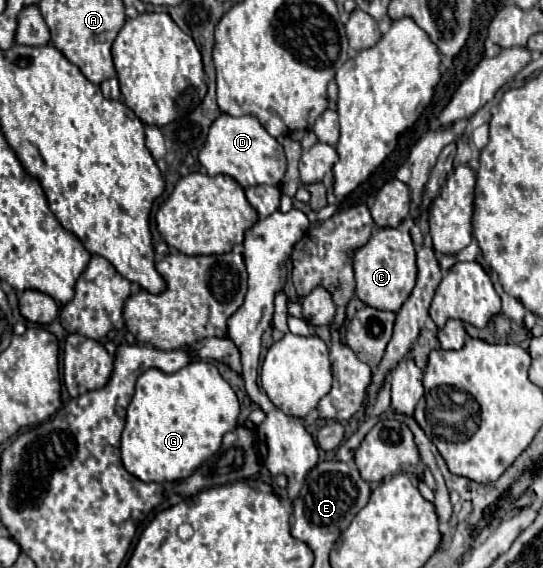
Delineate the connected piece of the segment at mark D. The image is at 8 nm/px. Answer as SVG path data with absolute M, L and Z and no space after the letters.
M222 114L214 120L210 126L206 144L198 156L200 164L206 168L210 176L226 174L232 176L242 188L258 186L258 184L270 184L280 186L284 174L286 174L286 156L282 146L276 138L272 138L256 116L246 114L240 118L234 118L230 114Z

